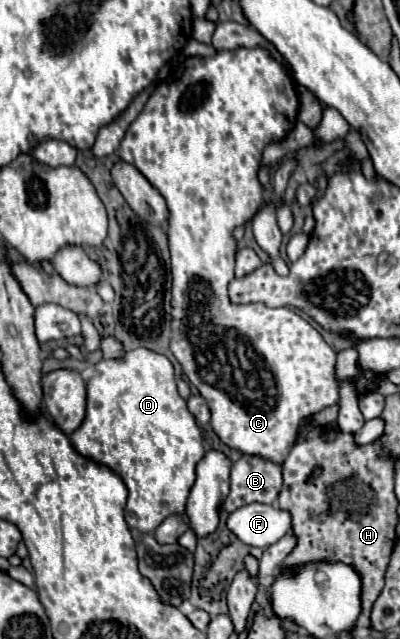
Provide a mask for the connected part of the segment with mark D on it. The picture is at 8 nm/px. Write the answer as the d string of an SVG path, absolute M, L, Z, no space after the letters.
M146 348L130 350L120 360L102 360L96 366L96 374L88 382L88 406L82 426L70 436L72 446L84 458L104 464L116 472L128 488L128 502L124 518L130 528L148 534L156 530L168 516L184 514L188 492L194 484L196 464L204 458L202 432L180 398L174 380L172 362Z

